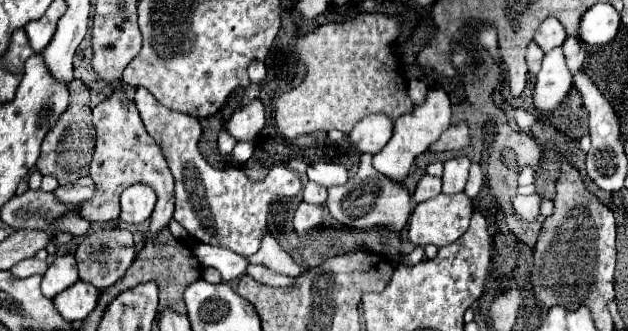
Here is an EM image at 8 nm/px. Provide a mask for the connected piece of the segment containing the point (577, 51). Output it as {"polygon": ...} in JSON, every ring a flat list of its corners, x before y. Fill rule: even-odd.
{"polygon":[[567,37,563,43,563,53,567,57,567,65,569,65,571,73,577,73,583,65,583,59,585,59,585,43,581,43,579,39]]}

